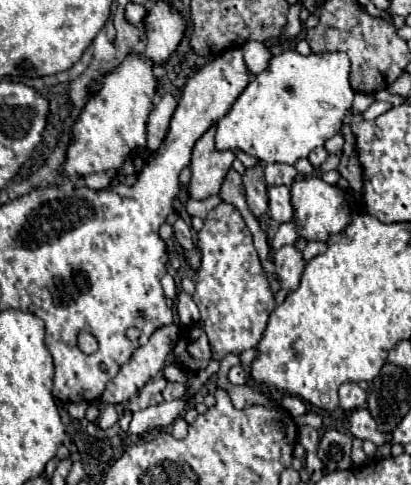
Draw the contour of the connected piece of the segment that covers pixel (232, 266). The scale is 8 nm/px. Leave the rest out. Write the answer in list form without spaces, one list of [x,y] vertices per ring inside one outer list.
[[[219,203],[205,217],[205,225],[197,233],[197,247],[201,265],[197,269],[197,289],[193,299],[201,311],[213,357],[223,359],[227,353],[243,353],[255,347],[261,341],[275,303],[241,213],[229,203]]]

